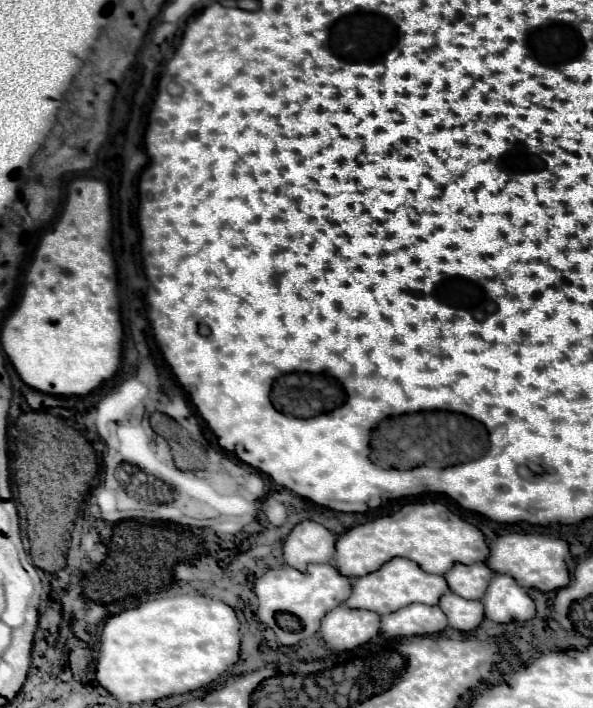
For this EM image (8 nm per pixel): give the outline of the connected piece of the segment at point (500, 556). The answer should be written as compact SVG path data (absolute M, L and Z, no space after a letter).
M509 533L489 545L489 557L485 563L495 573L511 575L525 589L555 591L569 583L569 571L565 565L567 553L569 545L563 539L535 533Z

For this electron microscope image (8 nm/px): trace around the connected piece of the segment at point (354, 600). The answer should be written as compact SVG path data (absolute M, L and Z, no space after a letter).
M395 557L387 561L381 569L373 571L371 575L363 575L353 581L353 593L345 601L347 607L351 609L367 609L379 615L393 613L409 603L423 603L423 605L437 605L441 595L447 591L447 583L441 575L431 575L419 569L417 563L411 563L409 559Z

